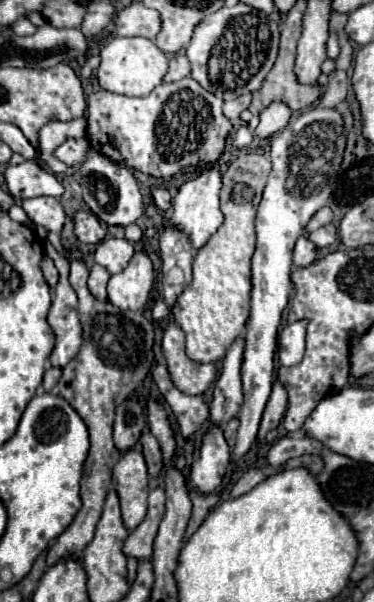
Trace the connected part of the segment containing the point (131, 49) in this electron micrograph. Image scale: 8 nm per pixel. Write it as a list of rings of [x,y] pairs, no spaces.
[[[114,37],[100,51],[98,83],[102,89],[126,97],[144,97],[156,85],[162,83],[168,69],[166,55],[154,45],[154,41],[144,37]]]

